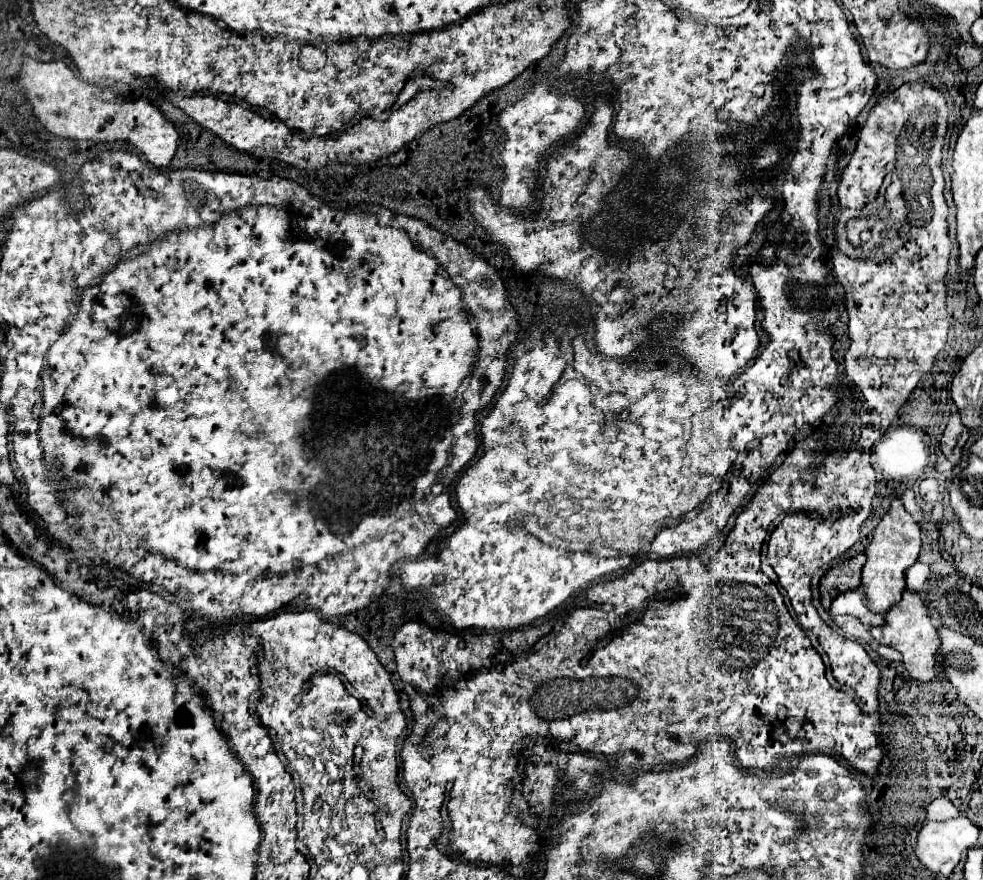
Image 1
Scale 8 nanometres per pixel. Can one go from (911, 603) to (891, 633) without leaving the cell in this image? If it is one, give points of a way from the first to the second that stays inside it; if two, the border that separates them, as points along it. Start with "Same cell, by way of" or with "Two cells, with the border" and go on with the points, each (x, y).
Same cell, by way of (905, 618)

